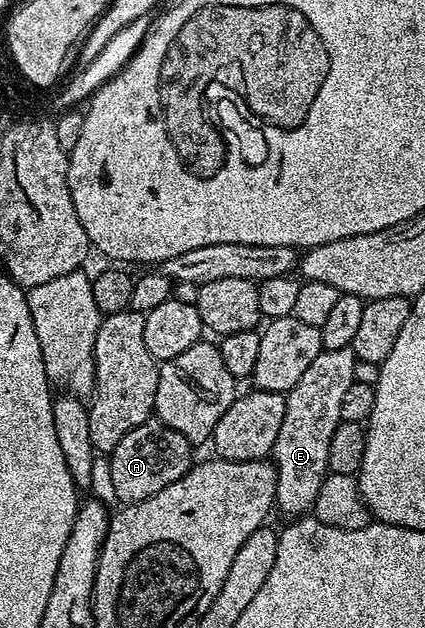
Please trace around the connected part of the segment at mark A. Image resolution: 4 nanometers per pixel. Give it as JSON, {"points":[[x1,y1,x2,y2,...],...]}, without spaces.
{"points":[[150,419,134,431,122,435,122,443,114,447,108,457,110,475,114,478,114,495,121,506,133,505,142,499,150,499,150,495,158,495,162,487,170,487,194,464,194,447,185,437,178,435,166,423]]}

